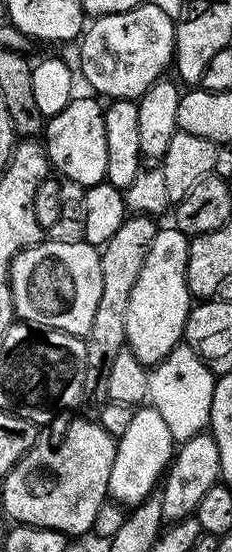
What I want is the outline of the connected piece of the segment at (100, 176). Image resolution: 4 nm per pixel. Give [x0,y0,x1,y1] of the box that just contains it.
[45,98,105,188]

